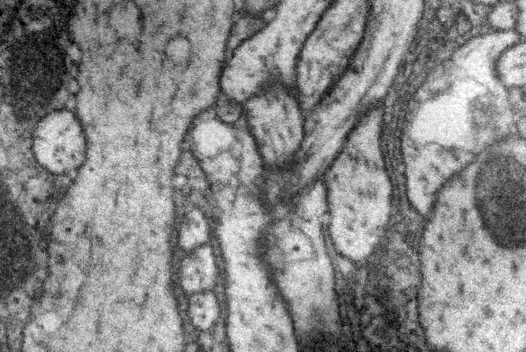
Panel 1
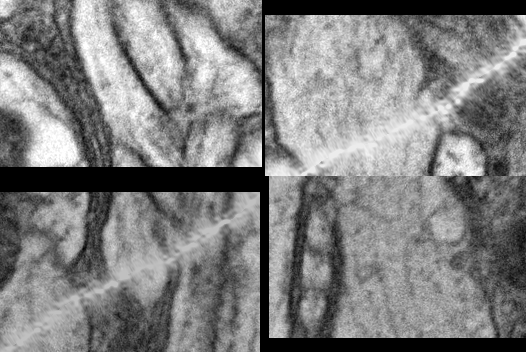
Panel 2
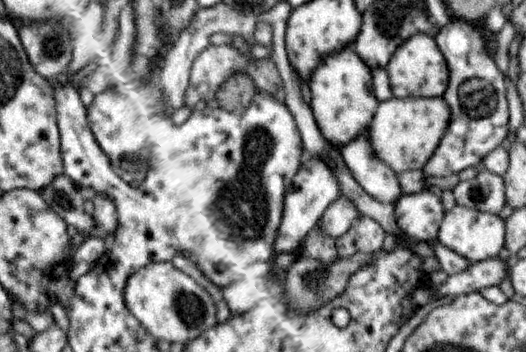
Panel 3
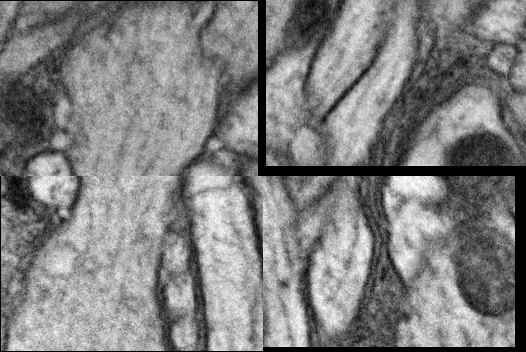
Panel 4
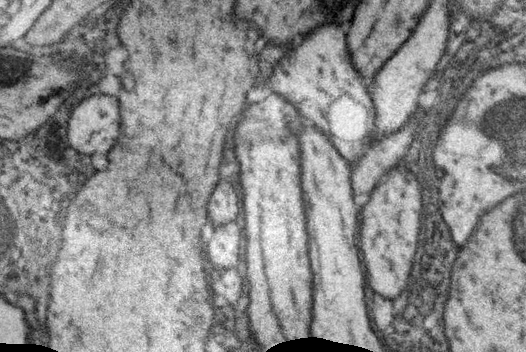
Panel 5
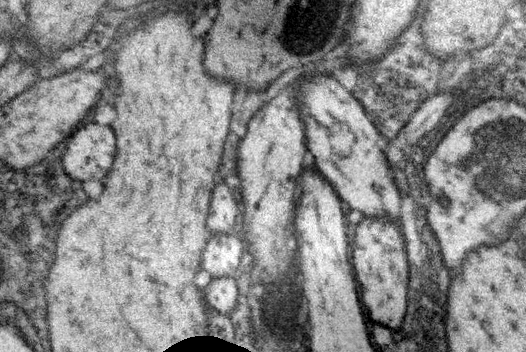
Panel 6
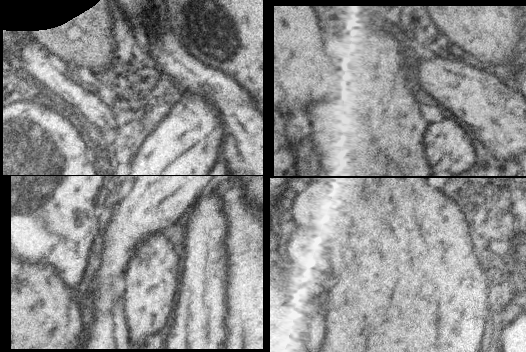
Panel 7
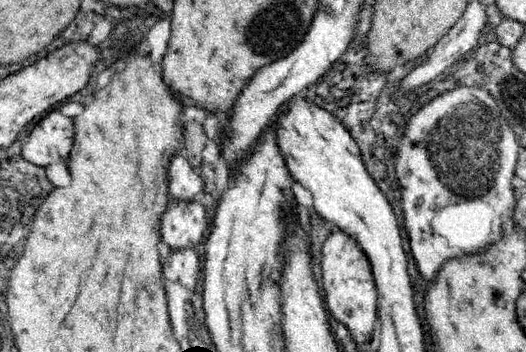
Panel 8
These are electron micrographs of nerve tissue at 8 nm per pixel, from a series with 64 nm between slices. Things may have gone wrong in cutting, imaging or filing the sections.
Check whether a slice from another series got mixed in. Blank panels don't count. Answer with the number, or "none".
3

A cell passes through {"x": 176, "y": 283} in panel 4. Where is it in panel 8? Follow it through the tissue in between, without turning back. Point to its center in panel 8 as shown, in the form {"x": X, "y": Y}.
{"x": 184, "y": 224}

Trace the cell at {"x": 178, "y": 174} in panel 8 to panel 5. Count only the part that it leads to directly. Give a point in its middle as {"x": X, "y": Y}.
{"x": 224, "y": 207}

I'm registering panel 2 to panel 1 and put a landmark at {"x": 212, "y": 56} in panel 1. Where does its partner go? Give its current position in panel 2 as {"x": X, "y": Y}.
{"x": 282, "y": 96}

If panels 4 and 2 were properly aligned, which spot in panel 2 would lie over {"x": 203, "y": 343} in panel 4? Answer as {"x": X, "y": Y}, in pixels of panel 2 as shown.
{"x": 293, "y": 307}

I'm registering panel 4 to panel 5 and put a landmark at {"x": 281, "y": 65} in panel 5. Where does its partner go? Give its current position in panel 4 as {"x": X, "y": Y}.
{"x": 239, "y": 113}

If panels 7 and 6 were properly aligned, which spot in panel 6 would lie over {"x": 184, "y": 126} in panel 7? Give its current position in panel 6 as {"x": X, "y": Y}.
{"x": 346, "y": 120}

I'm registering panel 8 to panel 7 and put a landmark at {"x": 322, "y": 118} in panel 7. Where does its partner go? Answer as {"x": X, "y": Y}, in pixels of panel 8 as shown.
{"x": 180, "y": 102}

